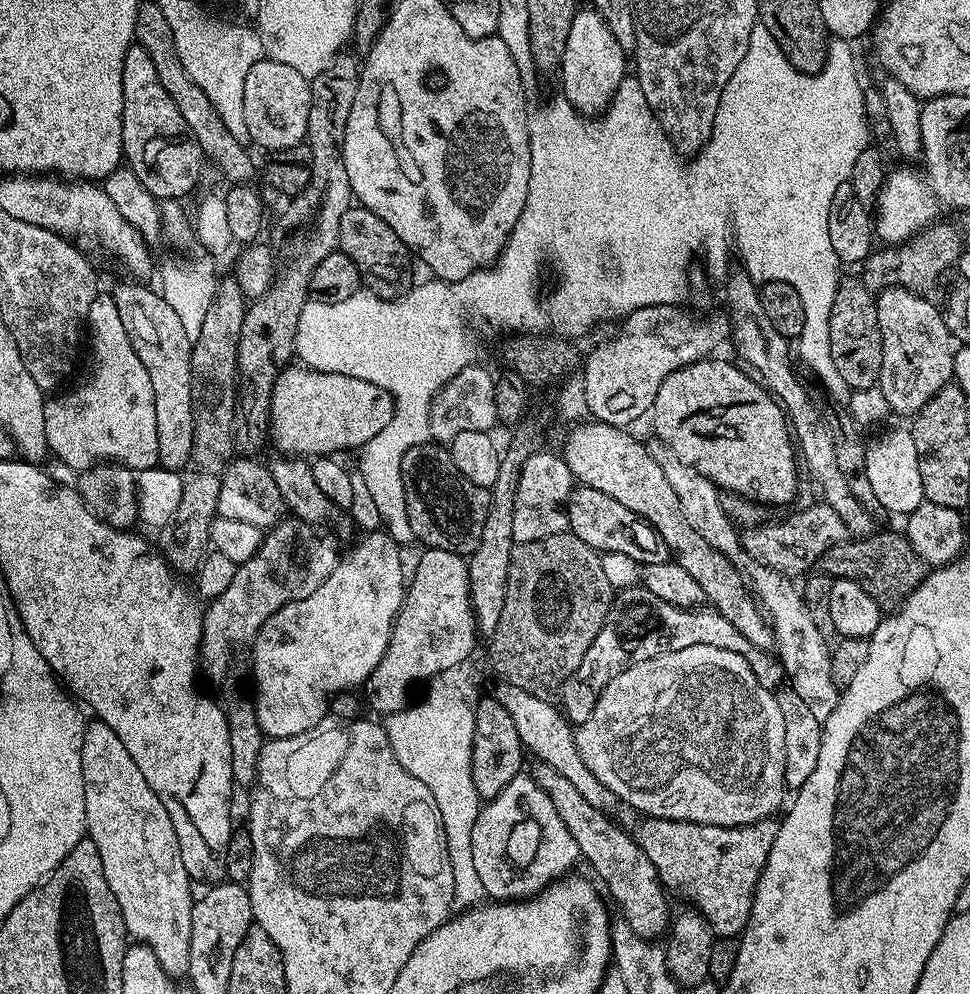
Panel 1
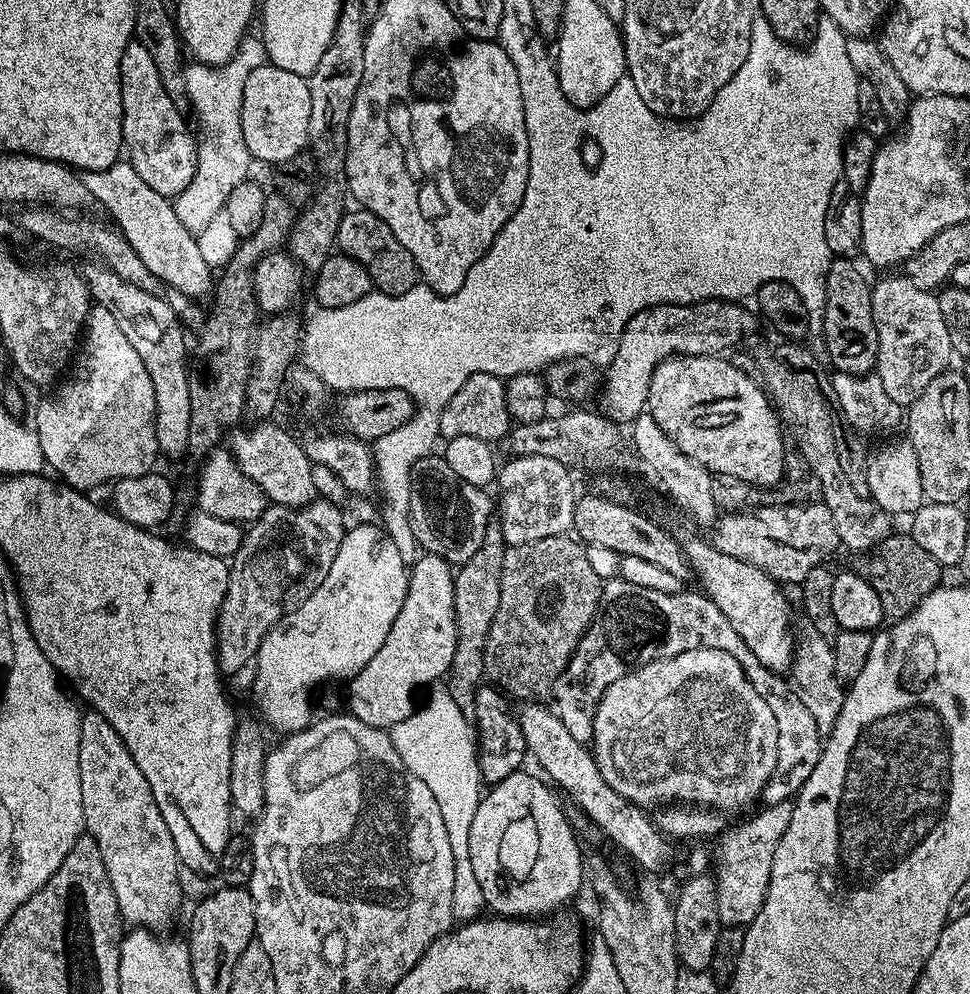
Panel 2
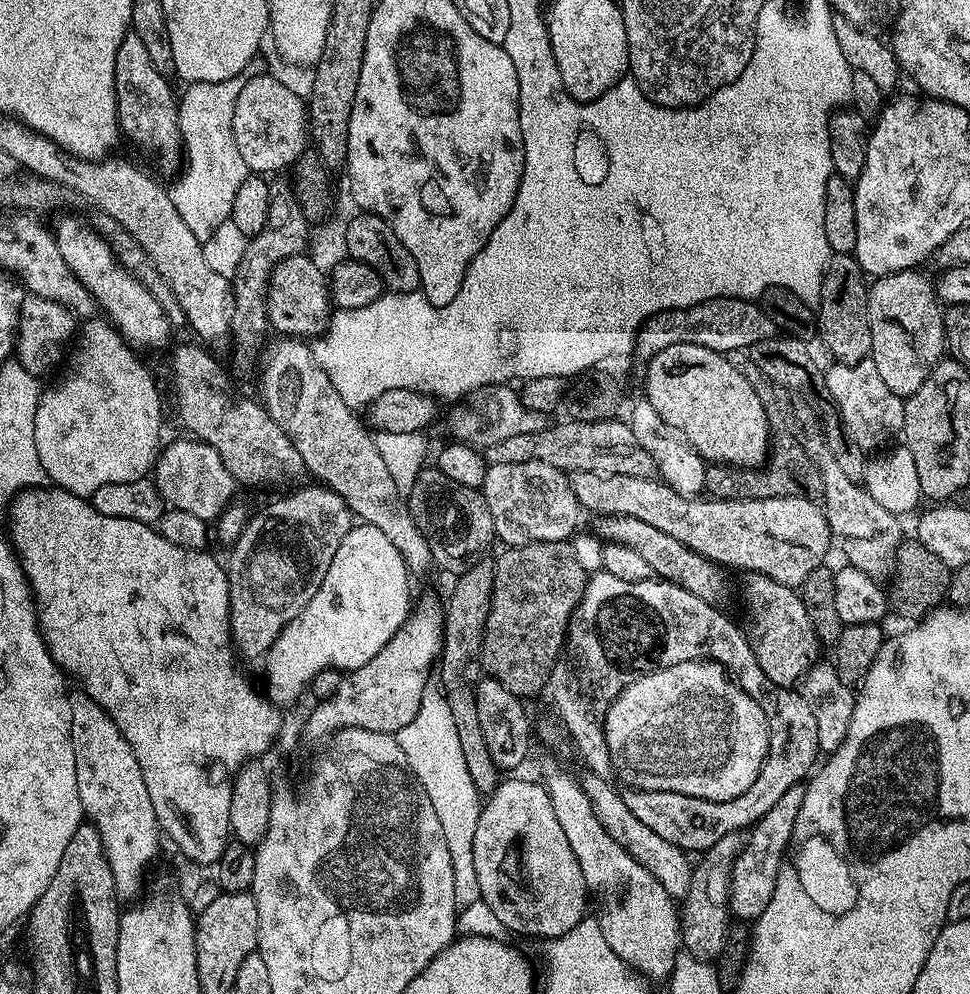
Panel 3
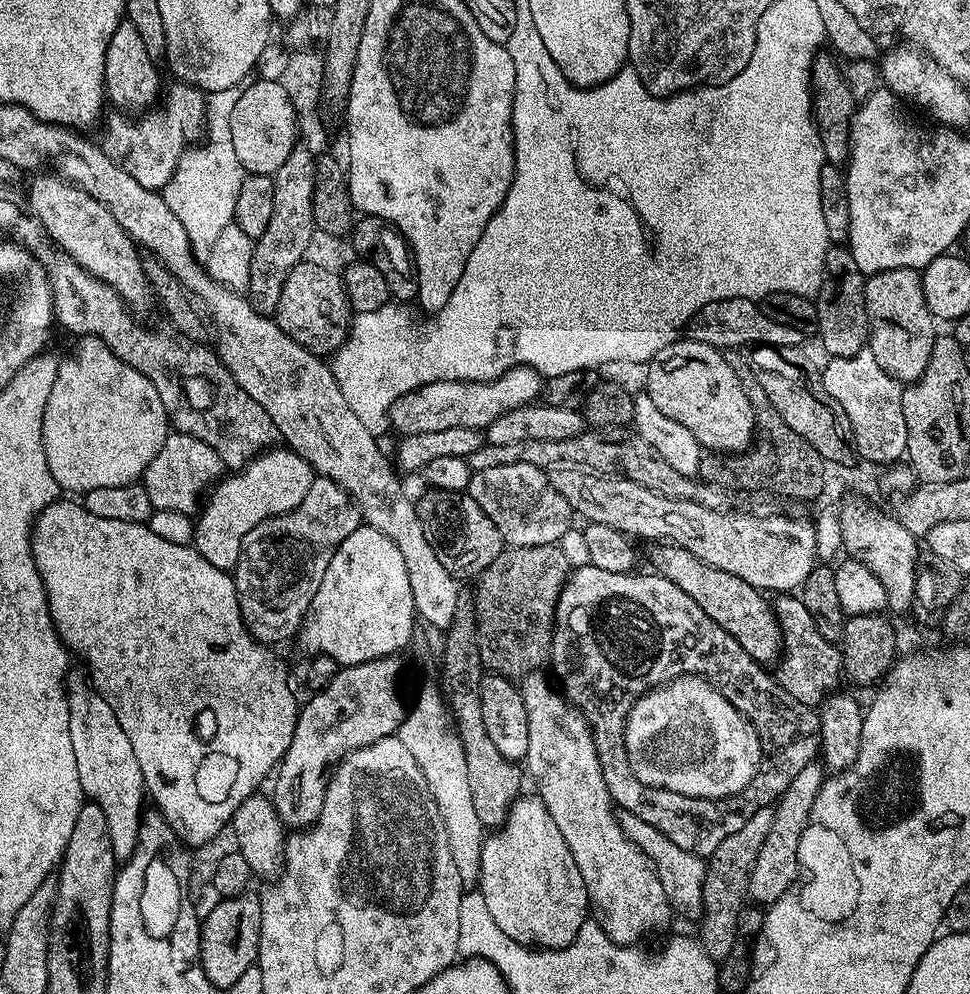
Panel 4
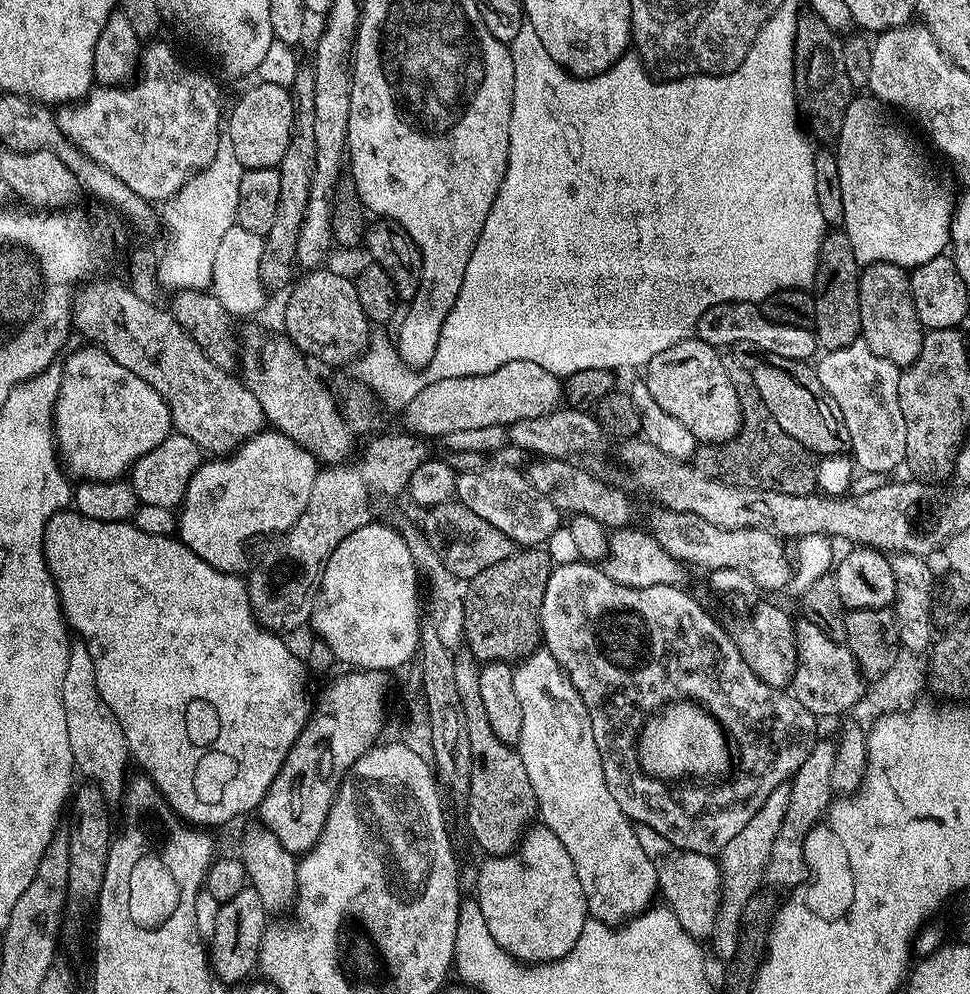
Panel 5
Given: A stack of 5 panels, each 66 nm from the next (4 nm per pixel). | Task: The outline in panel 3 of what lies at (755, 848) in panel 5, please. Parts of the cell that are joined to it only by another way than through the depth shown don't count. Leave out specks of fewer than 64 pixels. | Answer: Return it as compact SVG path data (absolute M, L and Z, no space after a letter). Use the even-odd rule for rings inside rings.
M744 832L725 834L714 846L710 846L695 861L690 878L689 889L686 890L680 914L680 938L683 951L689 952L696 960L715 962L722 954L722 946L726 946L730 913L728 910L728 895L734 862L746 847Z

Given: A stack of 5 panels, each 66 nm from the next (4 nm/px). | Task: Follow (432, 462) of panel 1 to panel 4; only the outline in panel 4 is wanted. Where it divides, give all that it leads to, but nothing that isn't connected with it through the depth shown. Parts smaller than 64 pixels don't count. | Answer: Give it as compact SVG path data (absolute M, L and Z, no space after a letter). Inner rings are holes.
M432 488L421 500L415 501L415 506L422 530L426 533L426 542L434 546L434 554L438 554L442 566L446 566L457 581L464 582L467 576L479 577L506 547L494 522L482 512L482 507L474 502L474 498L468 496L467 491Z

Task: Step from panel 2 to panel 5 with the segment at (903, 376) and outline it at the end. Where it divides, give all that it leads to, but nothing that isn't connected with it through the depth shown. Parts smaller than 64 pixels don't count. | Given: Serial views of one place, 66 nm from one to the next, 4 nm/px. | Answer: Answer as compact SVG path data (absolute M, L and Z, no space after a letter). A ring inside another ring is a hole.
M878 262L863 265L858 282L858 306L860 307L862 338L868 343L870 350L874 350L874 354L886 358L890 363L897 366L907 366L914 362L914 358L918 358L918 350L922 350L926 331L912 305L908 278L909 273L905 269L899 268L897 264Z

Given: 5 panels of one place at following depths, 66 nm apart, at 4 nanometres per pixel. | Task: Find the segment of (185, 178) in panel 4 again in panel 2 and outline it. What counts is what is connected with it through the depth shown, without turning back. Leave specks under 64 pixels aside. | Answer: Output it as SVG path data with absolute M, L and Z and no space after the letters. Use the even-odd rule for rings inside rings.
M247 36L240 43L239 50L219 66L209 66L207 64L189 63L184 70L184 81L188 91L188 103L191 111L196 111L196 120L200 123L198 128L198 139L196 141L196 169L194 178L190 178L190 186L182 190L173 200L174 214L178 214L178 222L197 234L206 228L206 224L215 216L221 215L224 211L226 198L230 198L230 190L238 186L238 182L249 179L248 167L254 164L251 153L248 152L246 142L242 136L242 118L240 117L240 107L242 106L242 90L252 70L263 64L269 63L263 41L254 36Z

